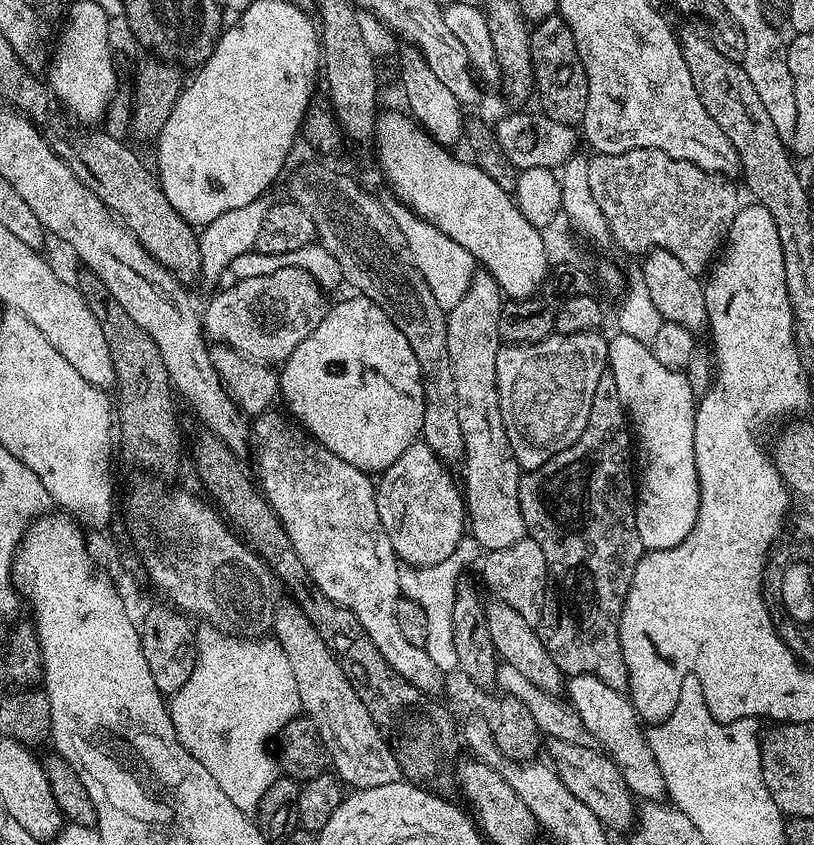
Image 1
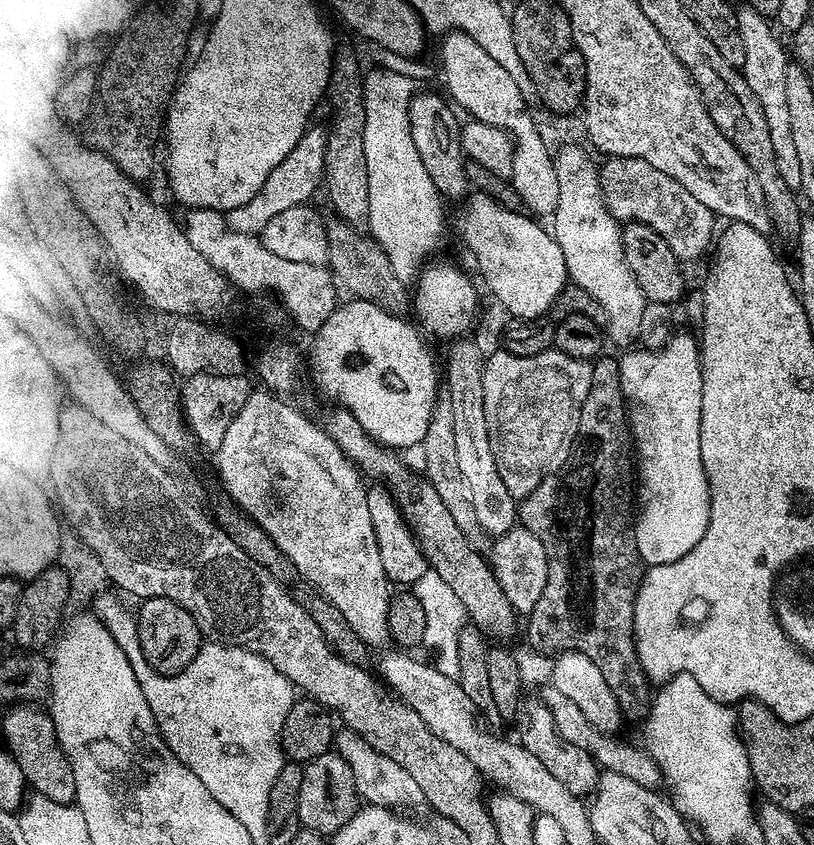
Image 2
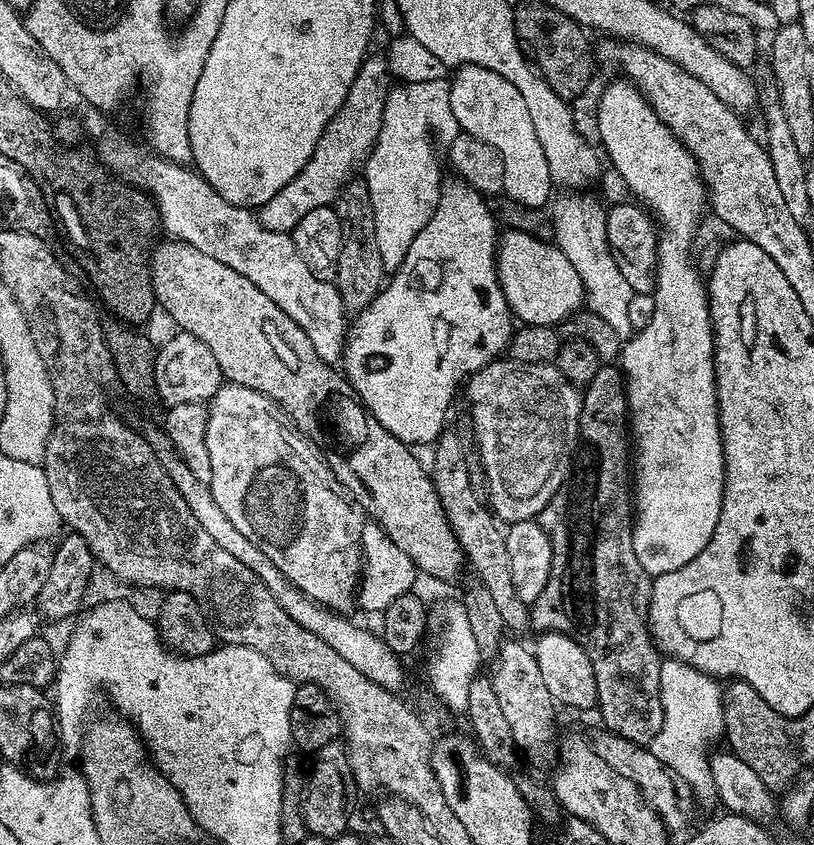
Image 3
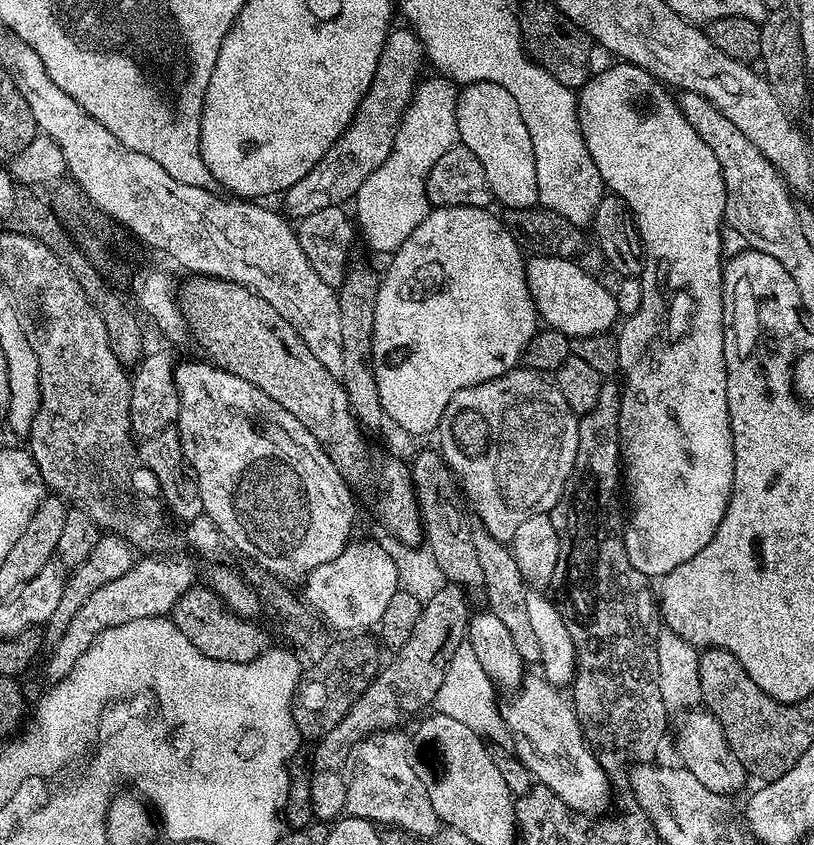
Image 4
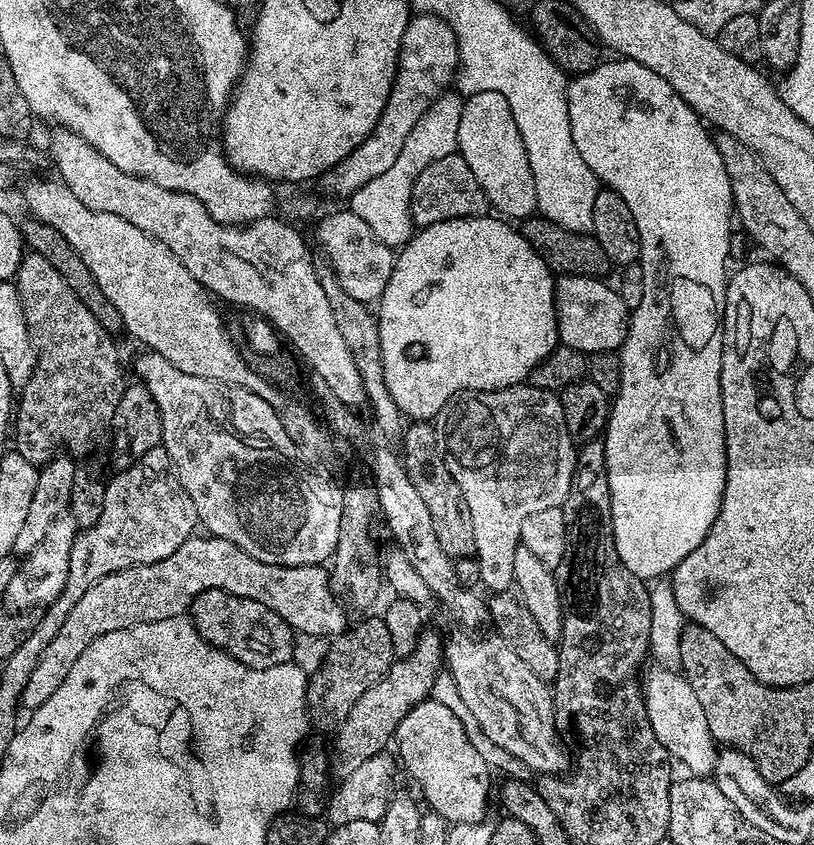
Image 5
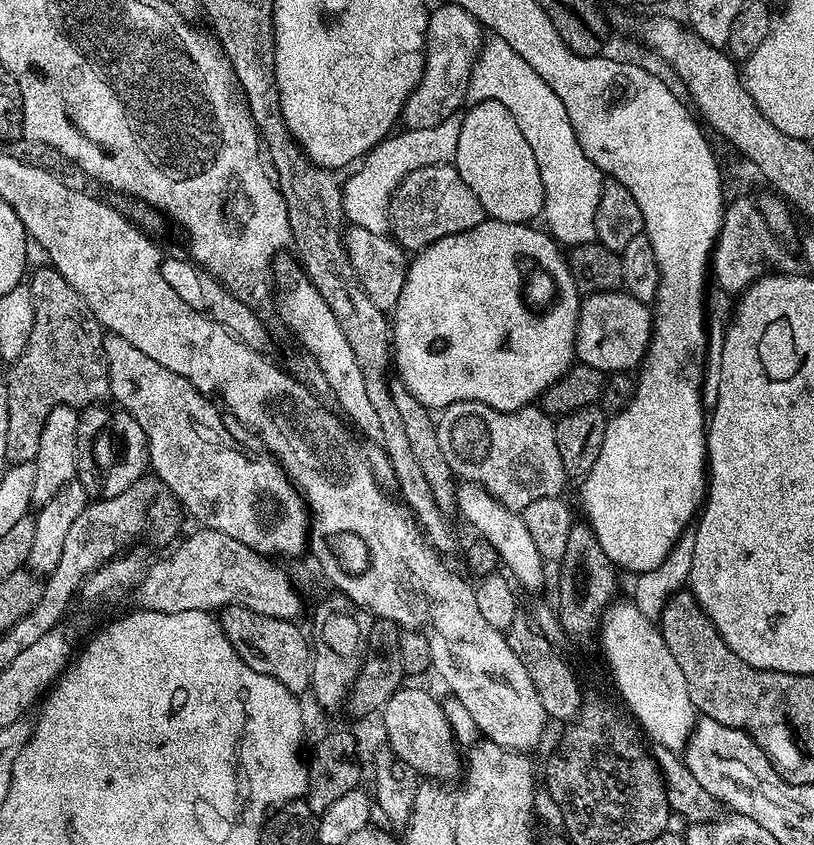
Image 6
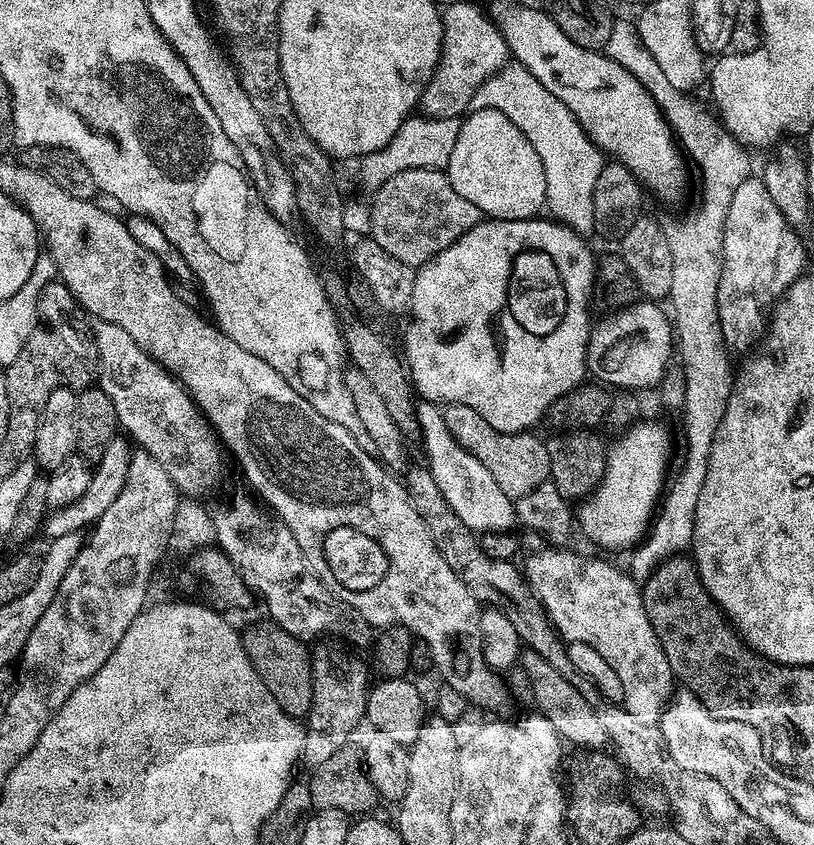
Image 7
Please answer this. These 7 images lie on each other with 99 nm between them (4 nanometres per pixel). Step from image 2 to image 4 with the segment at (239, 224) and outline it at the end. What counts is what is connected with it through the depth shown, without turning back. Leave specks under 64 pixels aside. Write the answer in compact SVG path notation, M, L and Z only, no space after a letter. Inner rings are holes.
M393 27L388 33L382 58L378 58L378 70L374 70L374 82L362 98L348 129L340 135L338 142L334 142L334 146L330 146L330 150L326 150L326 154L322 154L318 166L314 166L314 170L310 170L302 182L294 182L294 186L283 193L283 211L289 217L296 216L295 219L301 221L317 210L347 205L347 200L349 203L355 197L362 182L366 182L366 178L370 178L370 174L374 174L374 170L378 170L378 166L390 158L399 122L422 76L420 67L426 64L420 39L411 27L403 27Z

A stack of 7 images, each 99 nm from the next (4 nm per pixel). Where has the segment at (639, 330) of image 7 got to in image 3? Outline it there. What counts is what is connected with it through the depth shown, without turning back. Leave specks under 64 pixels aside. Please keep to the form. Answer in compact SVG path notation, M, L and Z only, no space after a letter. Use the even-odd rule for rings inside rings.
M511 230L499 233L496 244L496 273L506 294L508 308L521 325L559 326L585 303L582 279L562 249L555 243Z

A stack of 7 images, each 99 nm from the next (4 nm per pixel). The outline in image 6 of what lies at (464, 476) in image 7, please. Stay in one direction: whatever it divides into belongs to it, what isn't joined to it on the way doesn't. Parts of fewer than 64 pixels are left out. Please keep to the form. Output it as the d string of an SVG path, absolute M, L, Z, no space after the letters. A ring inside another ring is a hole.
M460 482L456 485L456 507L459 514L465 516L477 528L479 539L490 542L500 555L500 563L506 569L507 575L514 578L515 583L524 588L540 588L544 584L544 567L546 561L538 554L538 546L534 546L534 538L530 538L530 530L526 530L523 515L513 509L502 506L480 484Z

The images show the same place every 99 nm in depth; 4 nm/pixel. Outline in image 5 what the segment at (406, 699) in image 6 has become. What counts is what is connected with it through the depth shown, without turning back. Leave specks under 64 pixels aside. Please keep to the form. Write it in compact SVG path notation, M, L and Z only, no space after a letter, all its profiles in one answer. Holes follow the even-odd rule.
M431 698L413 706L398 726L394 744L400 747L400 760L420 787L431 811L438 813L449 825L478 824L485 819L493 773L474 750L462 722L449 707Z

